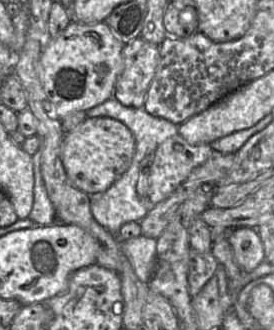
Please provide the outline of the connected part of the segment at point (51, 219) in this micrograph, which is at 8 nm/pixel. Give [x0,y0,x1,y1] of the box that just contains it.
[29,150,58,226]

